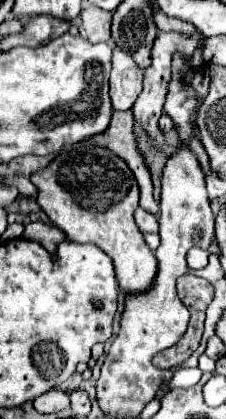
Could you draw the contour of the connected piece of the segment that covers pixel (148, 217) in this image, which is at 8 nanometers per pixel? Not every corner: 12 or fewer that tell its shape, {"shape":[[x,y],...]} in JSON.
{"shape":[[135,211],[135,223],[141,233],[157,233],[153,213]]}

